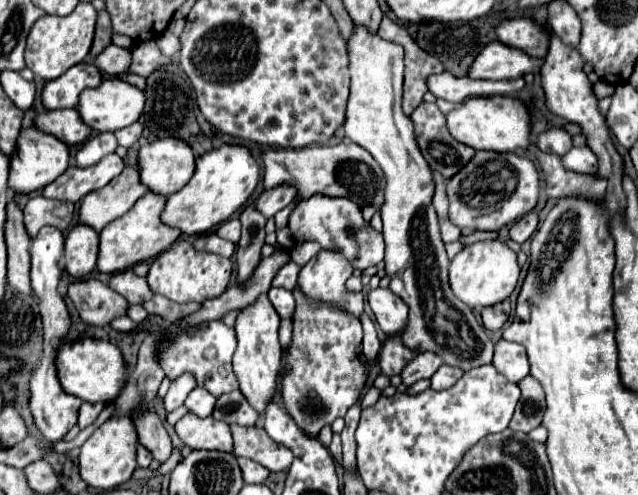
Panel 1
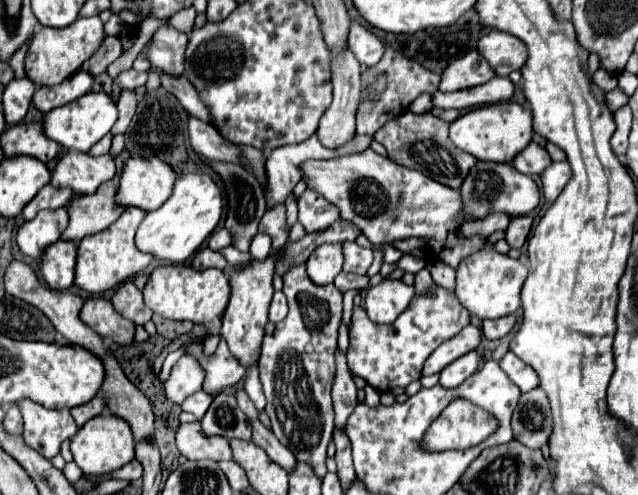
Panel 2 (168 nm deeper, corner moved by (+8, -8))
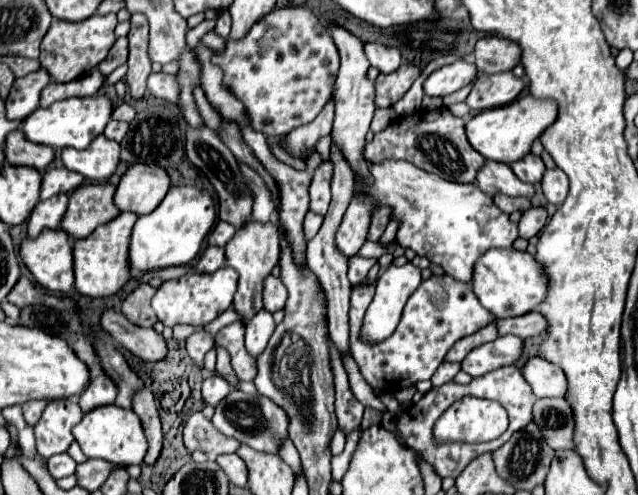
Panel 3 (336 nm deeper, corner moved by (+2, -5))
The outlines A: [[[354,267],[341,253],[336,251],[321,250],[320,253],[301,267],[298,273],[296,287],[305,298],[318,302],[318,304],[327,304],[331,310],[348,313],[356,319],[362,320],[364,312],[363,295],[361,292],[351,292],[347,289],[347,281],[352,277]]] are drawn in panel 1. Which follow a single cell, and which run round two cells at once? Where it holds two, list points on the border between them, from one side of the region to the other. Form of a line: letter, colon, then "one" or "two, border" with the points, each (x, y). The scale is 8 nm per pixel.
A: one

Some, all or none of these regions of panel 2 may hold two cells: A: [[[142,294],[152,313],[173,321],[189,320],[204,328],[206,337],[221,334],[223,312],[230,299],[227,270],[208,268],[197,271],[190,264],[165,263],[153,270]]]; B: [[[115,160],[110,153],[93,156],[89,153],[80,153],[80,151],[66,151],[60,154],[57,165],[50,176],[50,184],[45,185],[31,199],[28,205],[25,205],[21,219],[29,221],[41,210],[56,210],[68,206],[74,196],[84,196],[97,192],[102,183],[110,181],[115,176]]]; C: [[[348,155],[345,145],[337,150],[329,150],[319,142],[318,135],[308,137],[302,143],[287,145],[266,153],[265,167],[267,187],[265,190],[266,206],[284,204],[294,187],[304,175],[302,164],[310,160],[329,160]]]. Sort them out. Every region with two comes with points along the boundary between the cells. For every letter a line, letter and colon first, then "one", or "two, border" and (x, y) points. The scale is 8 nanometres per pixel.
A: one
B: two, border (50, 184), (56, 187), (68, 187), (75, 194)
C: one

